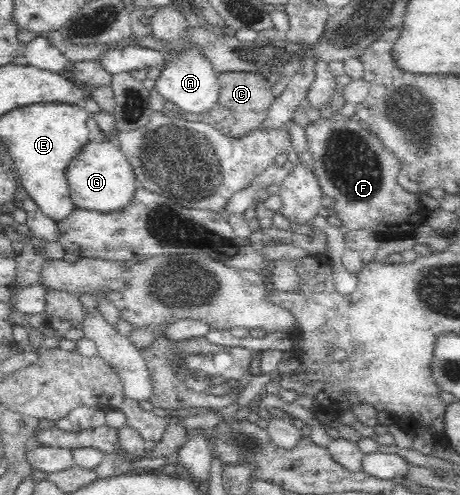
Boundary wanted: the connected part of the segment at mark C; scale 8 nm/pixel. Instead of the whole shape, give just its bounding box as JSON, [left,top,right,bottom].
[162,71,274,139]

